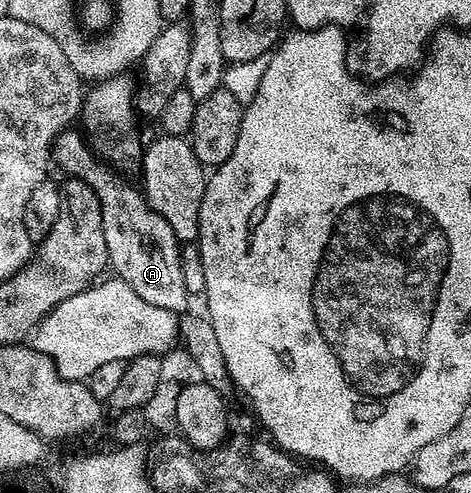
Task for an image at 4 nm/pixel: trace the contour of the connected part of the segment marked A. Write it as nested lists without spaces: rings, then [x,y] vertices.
[[[101,161],[94,178],[80,179],[100,200],[109,265],[113,273],[148,304],[183,313],[187,311],[184,309],[188,306],[188,288],[180,258],[180,241],[170,223],[152,209],[143,193],[120,177],[112,166]]]

